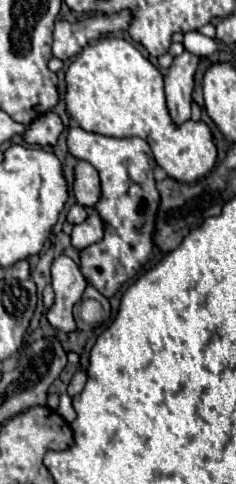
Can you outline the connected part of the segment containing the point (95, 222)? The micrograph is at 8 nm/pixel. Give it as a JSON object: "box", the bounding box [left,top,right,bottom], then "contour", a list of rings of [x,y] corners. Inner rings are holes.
{"box":[71,212,103,250],"contour":[[[91,212],[83,224],[75,224],[71,232],[71,244],[77,250],[83,250],[103,238],[103,222],[101,218]]]}

